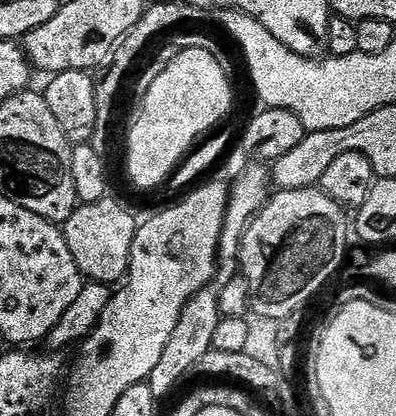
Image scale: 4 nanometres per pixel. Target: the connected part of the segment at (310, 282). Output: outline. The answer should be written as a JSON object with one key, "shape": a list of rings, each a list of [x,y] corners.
{"shape":[[[308,186],[302,190],[277,190],[270,197],[269,203],[253,217],[253,222],[245,229],[245,234],[241,237],[241,256],[239,259],[239,274],[245,278],[246,286],[249,289],[248,309],[259,317],[271,317],[278,320],[289,318],[296,315],[325,285],[328,284],[329,278],[333,278],[337,274],[337,269],[341,266],[341,261],[345,258],[345,245],[349,242],[349,234],[351,238],[351,226],[345,223],[346,211],[335,200],[331,200],[331,196],[327,196],[319,188]]]}

